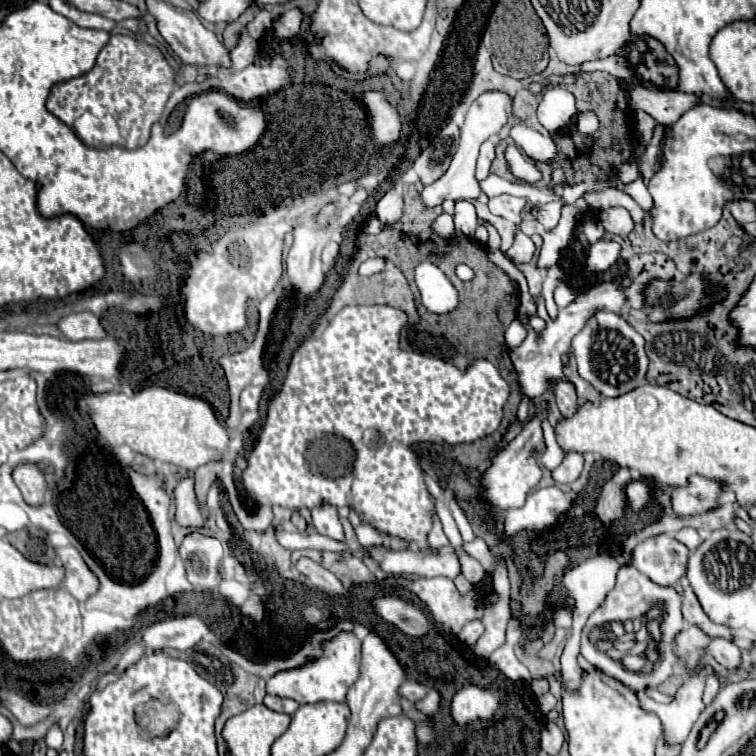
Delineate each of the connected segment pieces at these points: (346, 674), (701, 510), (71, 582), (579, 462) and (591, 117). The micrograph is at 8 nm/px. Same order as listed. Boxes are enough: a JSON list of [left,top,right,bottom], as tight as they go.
[[267,632,361,704],[671,476,723,518],[55,546,97,602],[553,452,583,484],[577,110,599,136]]

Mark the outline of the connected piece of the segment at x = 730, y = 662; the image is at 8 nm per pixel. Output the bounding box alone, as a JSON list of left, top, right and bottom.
[707,638,741,670]

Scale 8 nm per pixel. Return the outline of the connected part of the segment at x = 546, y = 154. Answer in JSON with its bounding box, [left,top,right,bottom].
[511,126,557,164]

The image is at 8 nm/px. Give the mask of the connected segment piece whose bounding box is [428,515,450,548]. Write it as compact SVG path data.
M433 516L433 528L428 536L430 546L438 548L450 544L448 538L445 536L441 522L437 516Z

